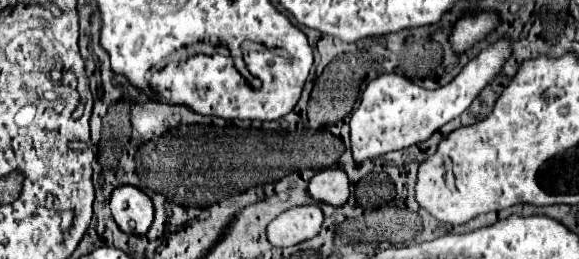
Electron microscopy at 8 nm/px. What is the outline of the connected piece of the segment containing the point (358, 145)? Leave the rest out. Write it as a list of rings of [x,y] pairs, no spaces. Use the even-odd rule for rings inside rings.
[[[507,39],[487,47],[473,61],[469,61],[463,71],[445,87],[435,91],[423,89],[411,83],[403,75],[381,75],[373,79],[363,95],[359,107],[351,113],[351,149],[355,161],[363,161],[365,157],[385,155],[389,151],[399,151],[409,145],[417,145],[433,135],[441,125],[461,115],[471,101],[479,95],[479,91],[501,71],[505,59],[511,55],[511,43]]]

